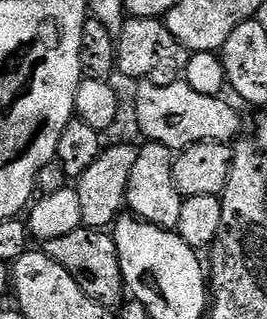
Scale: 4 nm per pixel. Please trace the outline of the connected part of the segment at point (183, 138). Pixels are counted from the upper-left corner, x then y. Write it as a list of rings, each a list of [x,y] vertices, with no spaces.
[[[141,81],[137,87],[137,127],[146,136],[148,142],[158,143],[168,147],[174,153],[180,153],[186,147],[196,143],[215,141],[216,143],[229,143],[236,140],[242,134],[241,115],[228,103],[224,97],[216,95],[204,95],[197,93],[186,81],[179,83],[149,83],[153,81]]]

